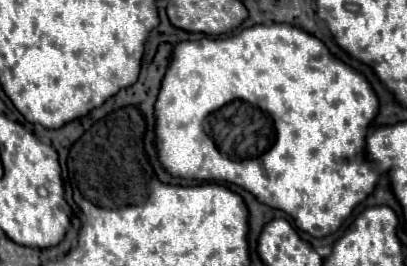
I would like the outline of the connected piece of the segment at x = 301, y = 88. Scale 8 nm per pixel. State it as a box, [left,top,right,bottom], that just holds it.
[155,25,379,237]

